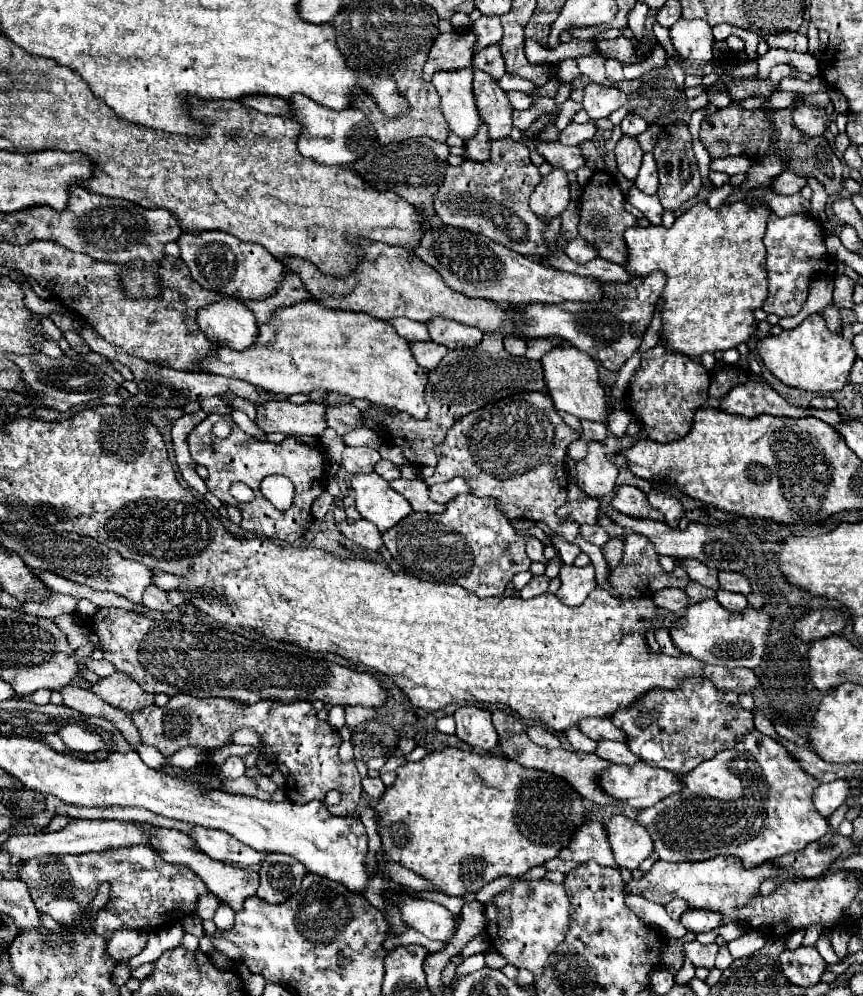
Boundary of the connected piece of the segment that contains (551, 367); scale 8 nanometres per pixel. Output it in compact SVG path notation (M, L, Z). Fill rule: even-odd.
M557 347L541 357L541 367L553 405L557 409L567 411L579 419L589 419L599 423L607 421L609 409L607 409L605 391L597 379L597 365L587 353L579 351L577 347Z

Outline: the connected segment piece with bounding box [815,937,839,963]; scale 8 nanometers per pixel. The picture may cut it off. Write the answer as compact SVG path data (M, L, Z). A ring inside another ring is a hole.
M819 937L819 941L815 943L819 955L827 961L827 963L839 963L837 955L833 955L833 949L831 949L831 944L829 942L829 937Z

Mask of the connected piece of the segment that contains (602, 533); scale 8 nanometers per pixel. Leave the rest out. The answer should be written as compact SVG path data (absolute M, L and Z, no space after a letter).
M585 525L585 527L579 527L579 533L581 537L585 537L589 543L597 545L597 547L603 547L607 541L609 541L609 535L607 531L601 527L601 525Z

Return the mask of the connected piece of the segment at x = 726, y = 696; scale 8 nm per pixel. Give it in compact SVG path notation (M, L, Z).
M683 679L677 689L653 689L649 695L643 695L633 705L619 709L611 715L611 721L627 735L627 747L645 763L653 767L661 767L667 771L673 771L677 775L685 775L687 771L693 771L695 765L699 765L705 759L711 759L719 751L725 751L733 747L733 743L741 737L753 731L753 711L747 711L739 705L735 693L723 693L719 691L709 679Z

